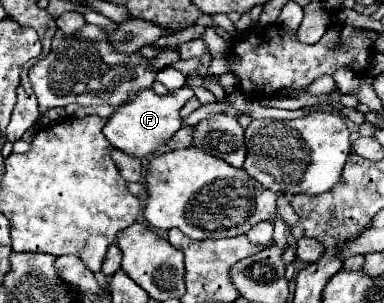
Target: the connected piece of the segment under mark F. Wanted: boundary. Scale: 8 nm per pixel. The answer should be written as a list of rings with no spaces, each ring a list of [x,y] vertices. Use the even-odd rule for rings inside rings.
[[[152,87],[142,89],[134,99],[124,101],[120,107],[116,107],[116,111],[108,117],[104,125],[104,135],[116,149],[122,149],[124,153],[134,157],[146,157],[162,147],[182,127],[180,109],[192,95],[194,91],[190,87],[182,87],[176,93],[166,95],[156,95]]]

